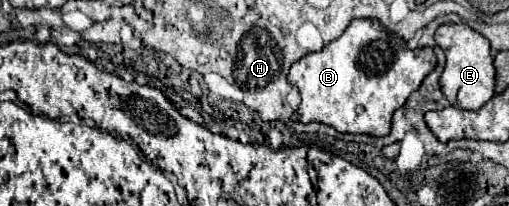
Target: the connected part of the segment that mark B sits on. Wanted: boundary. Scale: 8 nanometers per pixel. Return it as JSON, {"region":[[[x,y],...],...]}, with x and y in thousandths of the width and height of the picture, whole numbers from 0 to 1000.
{"region":[[[692,97],[680,155],[640,214],[629,252],[609,252],[574,311],[566,350],[566,398],[589,437],[593,495],[574,553],[572,583],[605,602],[633,592],[664,641],[688,650],[727,650],[727,660],[762,660],[766,583],[774,534],[798,505],[802,466],[825,427],[825,398],[857,330],[857,262],[849,233],[806,243],[790,184],[747,126],[739,97]]]}

